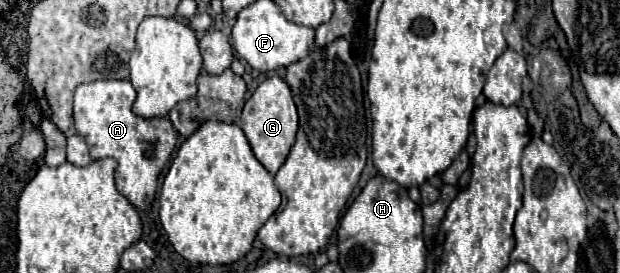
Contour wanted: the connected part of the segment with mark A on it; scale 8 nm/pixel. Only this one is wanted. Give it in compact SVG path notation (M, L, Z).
M96 80L80 84L74 92L74 124L76 132L86 140L90 156L116 158L116 186L136 208L146 208L158 188L158 176L172 160L176 148L176 132L170 118L144 120L132 114L136 92L128 80Z

